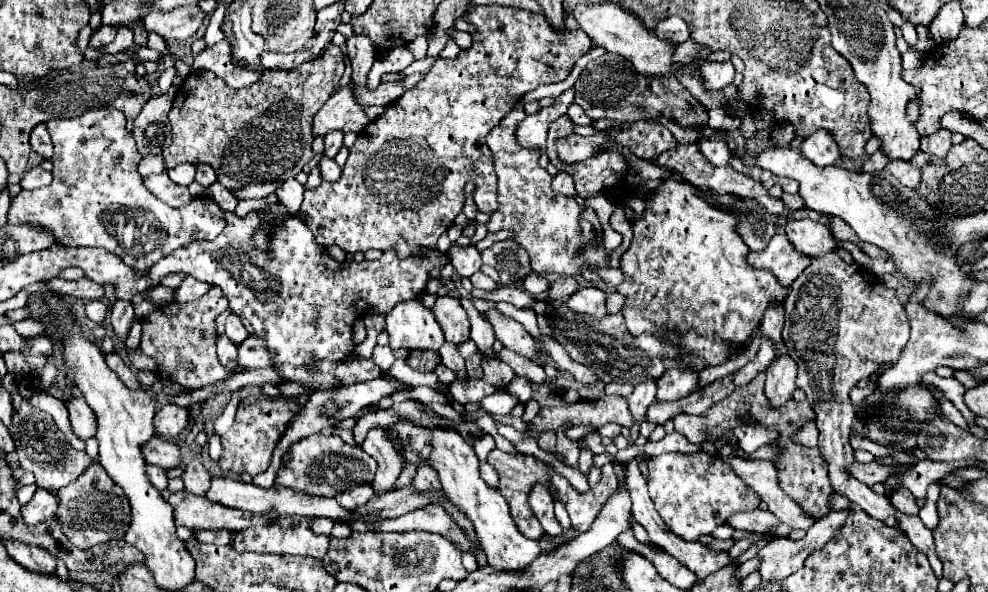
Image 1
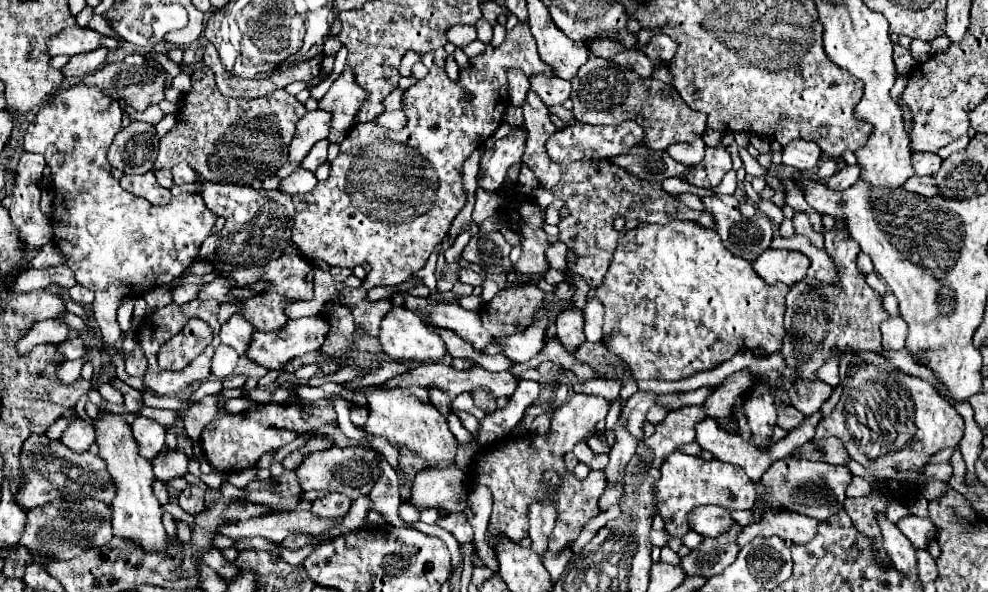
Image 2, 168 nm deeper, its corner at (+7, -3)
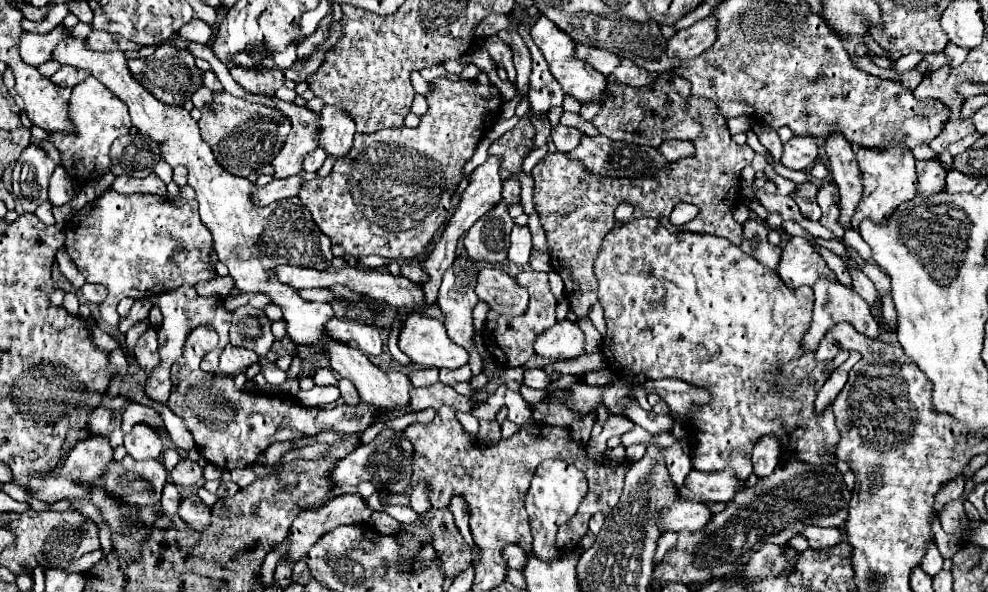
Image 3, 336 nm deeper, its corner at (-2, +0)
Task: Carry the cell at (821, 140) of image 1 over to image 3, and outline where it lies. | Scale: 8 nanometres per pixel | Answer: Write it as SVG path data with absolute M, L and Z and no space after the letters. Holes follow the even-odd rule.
M793 137L789 143L783 145L781 163L789 169L805 171L817 163L819 147L815 137Z

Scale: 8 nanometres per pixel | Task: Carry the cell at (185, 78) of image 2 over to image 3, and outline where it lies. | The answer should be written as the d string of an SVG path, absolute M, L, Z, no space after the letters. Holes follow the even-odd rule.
M201 86L194 92L191 100L196 108L202 109L207 103L213 101L213 92L207 87Z

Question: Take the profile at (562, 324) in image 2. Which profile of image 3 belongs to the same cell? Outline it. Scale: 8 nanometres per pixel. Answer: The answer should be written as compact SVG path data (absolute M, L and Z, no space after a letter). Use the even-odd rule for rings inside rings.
M563 319L535 341L535 353L539 355L537 367L545 367L553 359L575 359L585 353L585 335L577 323Z

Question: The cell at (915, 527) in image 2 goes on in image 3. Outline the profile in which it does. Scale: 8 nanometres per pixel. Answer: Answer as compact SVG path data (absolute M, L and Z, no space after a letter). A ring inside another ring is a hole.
M933 541L929 547L927 547L927 553L925 553L925 557L923 557L923 569L925 569L925 573L927 575L935 575L935 573L939 573L941 571L941 567L943 567L943 557L941 557L941 553L939 553L939 549L937 549L937 543Z

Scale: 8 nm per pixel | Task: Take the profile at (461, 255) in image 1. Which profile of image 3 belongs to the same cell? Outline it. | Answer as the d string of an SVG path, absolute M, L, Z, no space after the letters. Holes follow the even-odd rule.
M483 267L477 275L475 293L487 301L491 309L503 315L523 315L529 295L505 271L497 267Z

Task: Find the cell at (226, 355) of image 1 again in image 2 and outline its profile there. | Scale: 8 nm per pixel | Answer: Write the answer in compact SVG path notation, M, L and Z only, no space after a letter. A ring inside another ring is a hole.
M220 344L220 346L216 348L214 358L212 358L212 374L214 374L218 380L228 378L228 376L234 372L238 360L240 360L240 356L238 356L238 352L234 352L234 348Z

